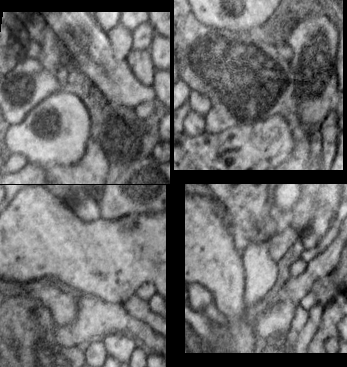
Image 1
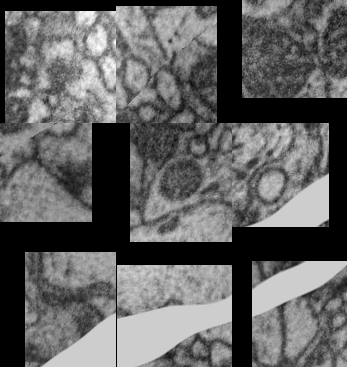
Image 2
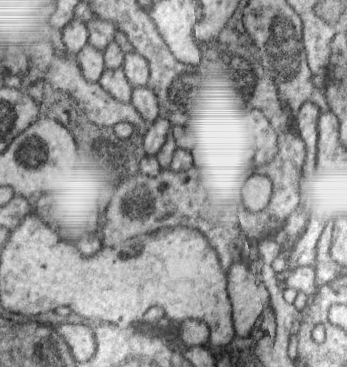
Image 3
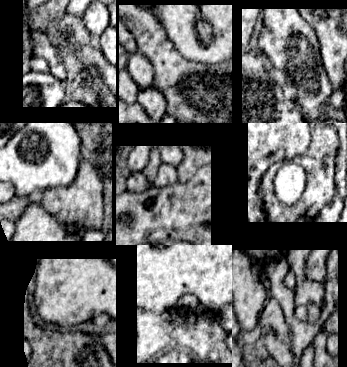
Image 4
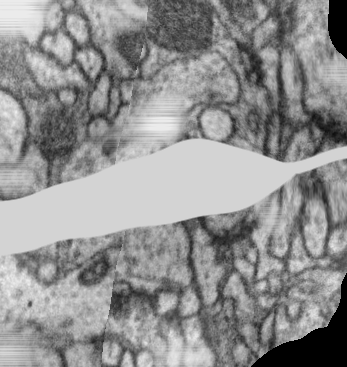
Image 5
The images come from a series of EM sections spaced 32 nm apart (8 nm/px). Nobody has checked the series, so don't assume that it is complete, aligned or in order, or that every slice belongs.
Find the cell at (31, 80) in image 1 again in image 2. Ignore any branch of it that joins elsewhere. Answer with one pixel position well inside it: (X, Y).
(13, 117)

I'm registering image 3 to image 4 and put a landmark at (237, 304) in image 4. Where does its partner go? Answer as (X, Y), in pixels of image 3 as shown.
(234, 311)

